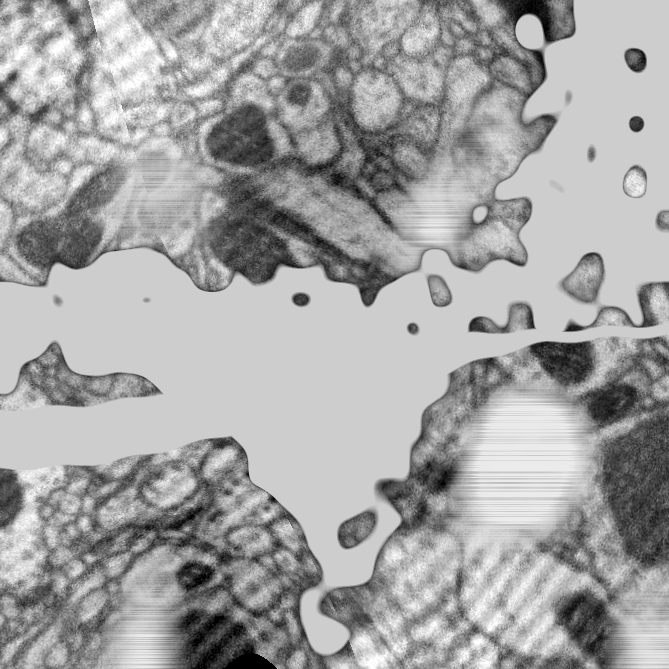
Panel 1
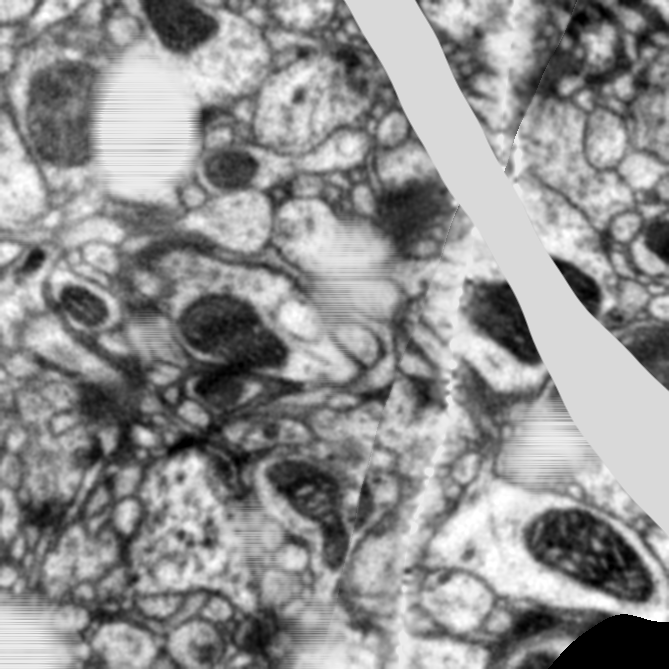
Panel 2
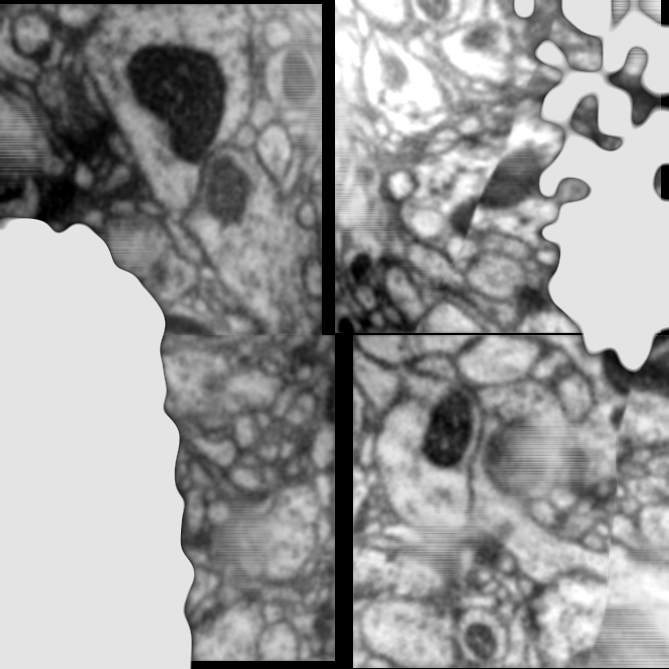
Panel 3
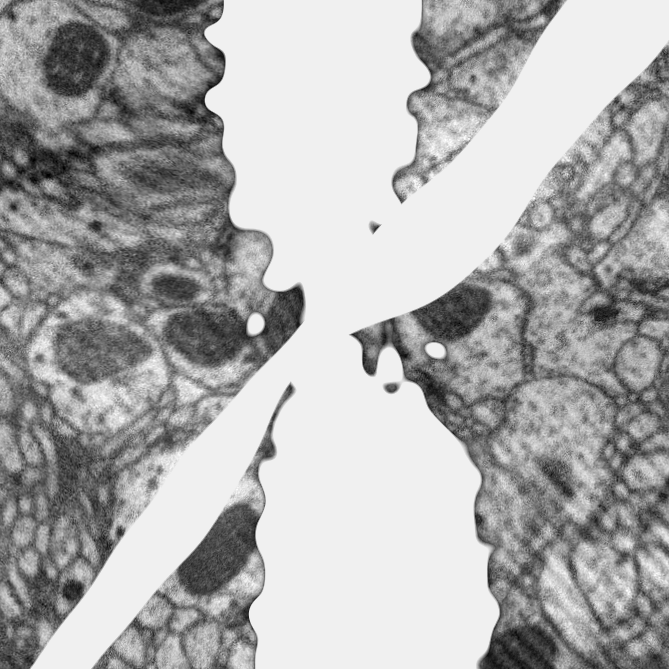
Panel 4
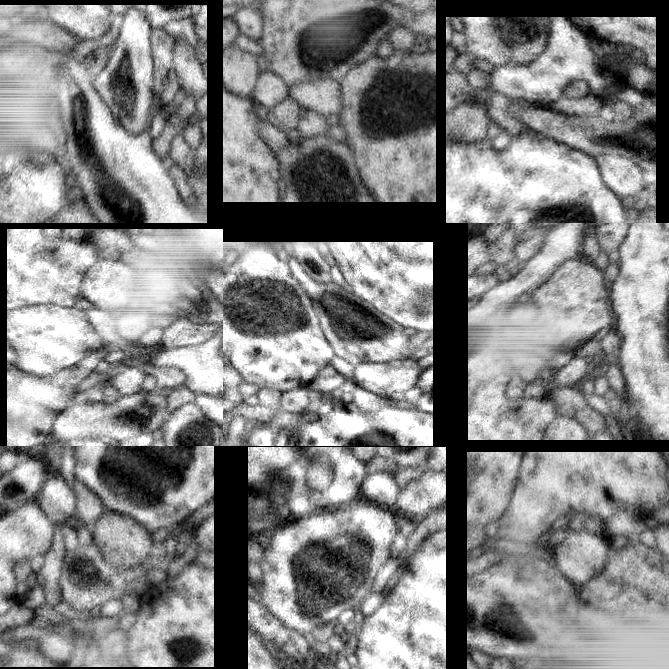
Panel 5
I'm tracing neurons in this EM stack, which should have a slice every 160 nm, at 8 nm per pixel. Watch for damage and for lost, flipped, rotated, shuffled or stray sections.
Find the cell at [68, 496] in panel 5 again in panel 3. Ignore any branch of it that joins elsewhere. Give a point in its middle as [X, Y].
[430, 262]

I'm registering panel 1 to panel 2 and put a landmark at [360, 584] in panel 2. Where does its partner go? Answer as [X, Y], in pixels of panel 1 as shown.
[389, 582]

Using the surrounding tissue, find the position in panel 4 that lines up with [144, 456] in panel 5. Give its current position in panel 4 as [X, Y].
[215, 553]

